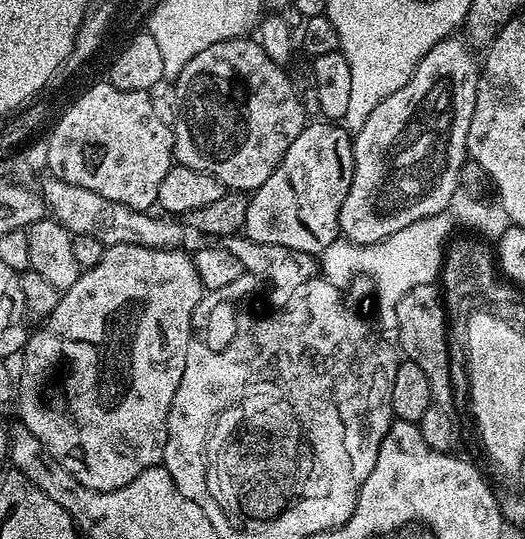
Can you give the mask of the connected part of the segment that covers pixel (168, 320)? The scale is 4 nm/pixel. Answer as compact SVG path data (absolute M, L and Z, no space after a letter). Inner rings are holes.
M111 245L106 248L104 255L100 259L100 263L96 263L96 267L91 269L83 269L82 274L76 279L76 283L72 283L72 287L68 287L59 296L56 305L56 311L52 311L52 315L46 317L38 330L31 332L26 339L26 348L24 356L21 358L23 369L22 377L20 373L20 388L16 393L16 406L18 405L18 413L21 424L28 427L28 431L32 431L32 435L36 435L36 439L40 439L40 443L51 455L56 459L56 463L60 463L72 475L76 475L76 479L80 479L80 483L84 483L84 487L95 489L96 491L112 491L124 487L128 483L132 483L132 479L136 479L136 475L140 475L140 471L144 471L153 465L163 464L162 456L166 450L166 440L168 439L168 411L172 407L172 395L176 395L176 387L180 387L180 375L184 375L184 359L188 359L188 343L190 342L190 328L192 327L192 315L194 309L200 303L200 299L204 295L202 280L198 274L198 268L194 265L194 258L187 250L184 249L153 249L152 247L144 247L143 245Z

